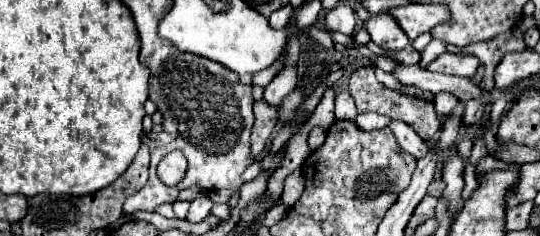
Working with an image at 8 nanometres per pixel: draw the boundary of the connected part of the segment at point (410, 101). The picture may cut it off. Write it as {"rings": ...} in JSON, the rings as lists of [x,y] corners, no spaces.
{"rings":[[[361,67],[357,69],[351,77],[349,77],[349,91],[357,103],[357,111],[359,113],[379,113],[379,115],[387,115],[391,119],[401,119],[407,125],[411,125],[421,139],[431,141],[433,135],[441,129],[441,121],[437,119],[435,111],[433,111],[433,103],[425,101],[421,97],[411,97],[393,89],[383,87],[377,79],[375,79],[375,69],[373,67]]]}

